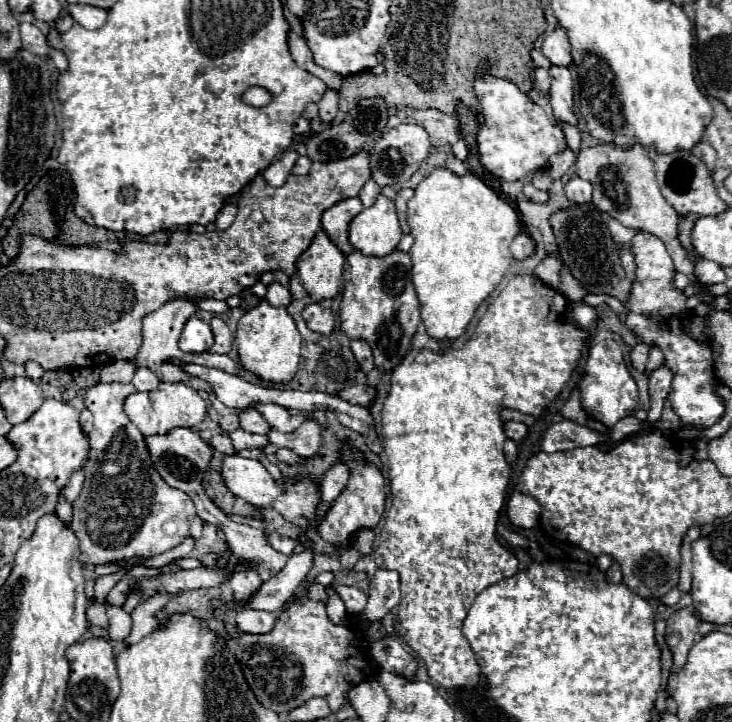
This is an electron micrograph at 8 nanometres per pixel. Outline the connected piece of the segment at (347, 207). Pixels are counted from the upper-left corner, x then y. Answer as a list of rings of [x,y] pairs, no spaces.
[[[352,197],[352,199],[344,199],[344,201],[332,205],[322,215],[322,227],[324,227],[326,235],[344,255],[348,255],[354,249],[354,247],[350,247],[350,241],[348,241],[350,219],[354,219],[362,209],[364,209],[362,201],[358,197]]]

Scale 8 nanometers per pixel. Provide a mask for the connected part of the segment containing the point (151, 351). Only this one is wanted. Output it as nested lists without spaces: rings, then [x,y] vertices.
[[[176,299],[170,301],[166,305],[162,305],[158,311],[152,311],[150,315],[144,317],[144,341],[138,349],[138,353],[134,355],[134,359],[130,359],[130,363],[134,363],[136,367],[148,367],[152,371],[158,371],[158,367],[162,363],[176,363],[176,365],[184,365],[184,363],[196,363],[196,365],[206,365],[206,367],[214,367],[214,369],[222,369],[226,373],[236,373],[238,371],[238,363],[232,361],[228,355],[192,355],[192,353],[184,353],[178,347],[178,337],[182,333],[184,323],[196,313],[196,309],[204,309],[204,311],[212,311],[216,315],[226,313],[228,305],[226,301],[218,301],[218,299],[202,299],[202,301],[186,301],[186,299]]]

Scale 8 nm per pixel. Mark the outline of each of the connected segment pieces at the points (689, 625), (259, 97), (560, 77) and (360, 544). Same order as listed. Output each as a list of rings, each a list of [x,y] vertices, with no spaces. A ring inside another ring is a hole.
[[[682,607],[670,615],[666,621],[666,643],[674,655],[674,669],[682,669],[686,665],[686,655],[696,639],[700,619],[688,607]]]
[[[250,87],[250,89],[246,89],[242,99],[244,99],[244,103],[248,103],[252,107],[264,107],[266,103],[270,103],[272,95],[264,87]]]
[[[552,65],[550,75],[552,75],[550,105],[554,117],[568,125],[578,125],[578,119],[574,117],[574,81],[570,71],[566,67]]]
[[[360,529],[354,537],[352,537],[352,541],[350,541],[350,545],[354,547],[354,549],[358,549],[362,555],[368,555],[370,551],[372,551],[372,541],[374,541],[374,531],[372,529]]]

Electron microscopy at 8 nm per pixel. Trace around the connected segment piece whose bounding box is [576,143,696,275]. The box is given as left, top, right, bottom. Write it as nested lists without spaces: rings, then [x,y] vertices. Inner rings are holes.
[[[598,143],[596,147],[582,149],[578,153],[576,161],[576,173],[578,177],[592,183],[592,203],[596,209],[608,213],[610,217],[618,219],[624,227],[632,229],[644,229],[656,237],[660,237],[670,251],[670,257],[674,259],[676,271],[692,275],[696,263],[688,257],[688,251],[678,241],[678,223],[680,217],[674,211],[674,207],[662,197],[656,175],[654,175],[654,163],[646,155],[644,147],[640,143],[634,143],[632,149],[622,149],[614,143]]]

